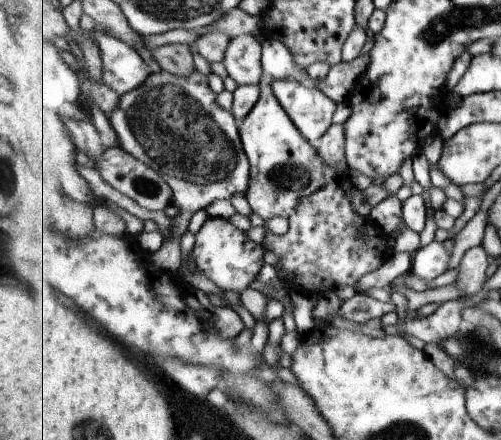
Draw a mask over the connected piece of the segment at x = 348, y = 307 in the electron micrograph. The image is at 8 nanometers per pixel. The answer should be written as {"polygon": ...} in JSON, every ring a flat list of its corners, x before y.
{"polygon":[[357,292,351,298,343,301,336,317,343,317,356,323,366,323,370,319,380,319,390,311,399,313,398,306,393,301,382,302]]}

